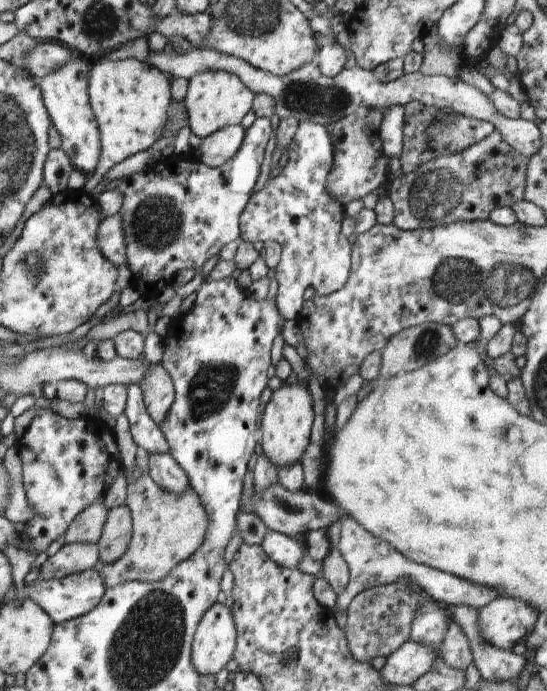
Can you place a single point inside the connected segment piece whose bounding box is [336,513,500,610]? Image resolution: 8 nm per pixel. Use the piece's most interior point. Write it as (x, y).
(372, 561)

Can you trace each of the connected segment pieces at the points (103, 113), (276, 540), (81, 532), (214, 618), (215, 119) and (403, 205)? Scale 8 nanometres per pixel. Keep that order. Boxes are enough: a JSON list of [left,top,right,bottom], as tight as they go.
[[86,58,173,192],[260,530,305,569],[64,497,108,544],[191,601,236,675],[183,69,255,138],[388,130,529,231]]

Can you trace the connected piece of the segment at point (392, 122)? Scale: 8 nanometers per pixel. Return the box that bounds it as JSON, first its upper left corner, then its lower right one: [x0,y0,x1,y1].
[378,105,404,158]

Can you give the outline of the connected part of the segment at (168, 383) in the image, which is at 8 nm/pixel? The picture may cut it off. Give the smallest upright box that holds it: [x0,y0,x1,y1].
[139,363,175,426]

